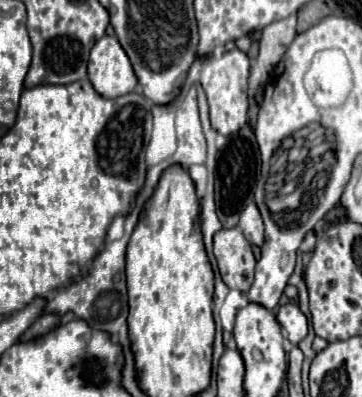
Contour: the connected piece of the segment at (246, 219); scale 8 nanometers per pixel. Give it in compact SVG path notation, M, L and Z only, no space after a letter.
M249 204L241 212L239 228L243 230L243 234L245 234L249 244L253 244L253 246L261 246L263 244L263 220L261 220L261 214L255 208L255 204Z

